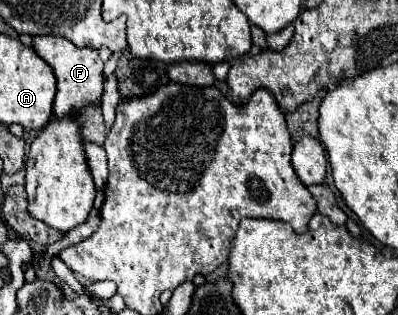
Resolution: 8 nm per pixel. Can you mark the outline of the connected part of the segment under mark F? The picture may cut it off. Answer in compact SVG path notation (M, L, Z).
M53 35L33 37L33 49L51 65L57 77L57 97L53 103L53 113L57 117L65 117L73 109L83 109L85 105L99 101L103 93L103 61L99 59L95 49L79 49L67 39Z

